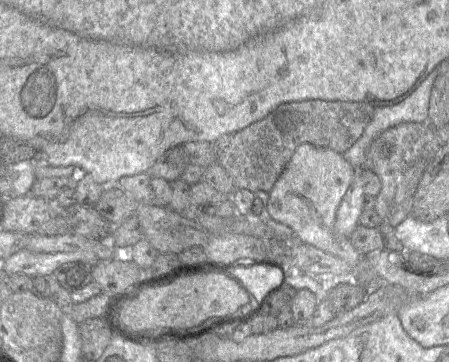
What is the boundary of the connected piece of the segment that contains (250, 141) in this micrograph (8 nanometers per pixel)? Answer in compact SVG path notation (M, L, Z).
M339 100L283 103L263 119L233 133L229 145L218 151L217 163L230 175L235 190L269 193L298 146L309 143L344 154L360 139L376 107L368 102Z

